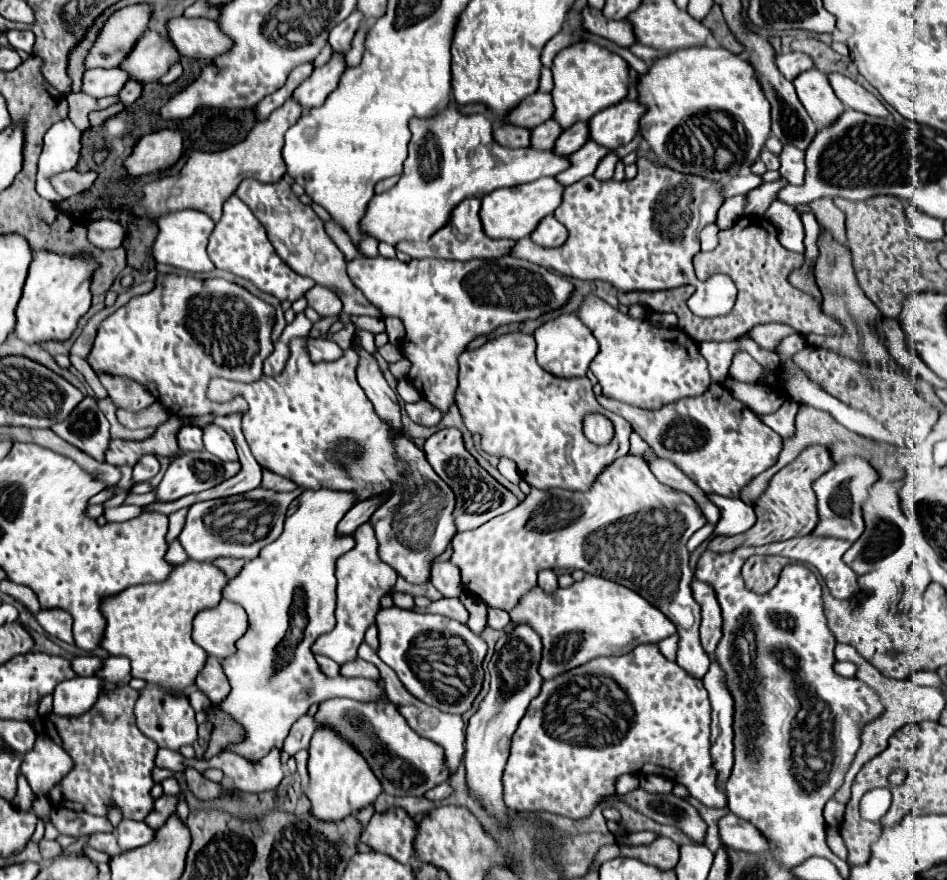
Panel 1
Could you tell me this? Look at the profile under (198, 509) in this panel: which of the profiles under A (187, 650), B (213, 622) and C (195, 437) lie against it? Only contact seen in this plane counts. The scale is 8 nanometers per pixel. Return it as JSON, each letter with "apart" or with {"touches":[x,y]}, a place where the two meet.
{"A":{"touches":[200,561]},"B":"apart","C":"apart"}

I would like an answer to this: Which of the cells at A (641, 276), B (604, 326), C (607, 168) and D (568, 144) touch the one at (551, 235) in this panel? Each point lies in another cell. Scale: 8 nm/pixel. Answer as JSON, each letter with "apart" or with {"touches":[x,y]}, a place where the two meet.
{"A":{"touches":[556,246]},"B":"apart","C":"apart","D":"apart"}

